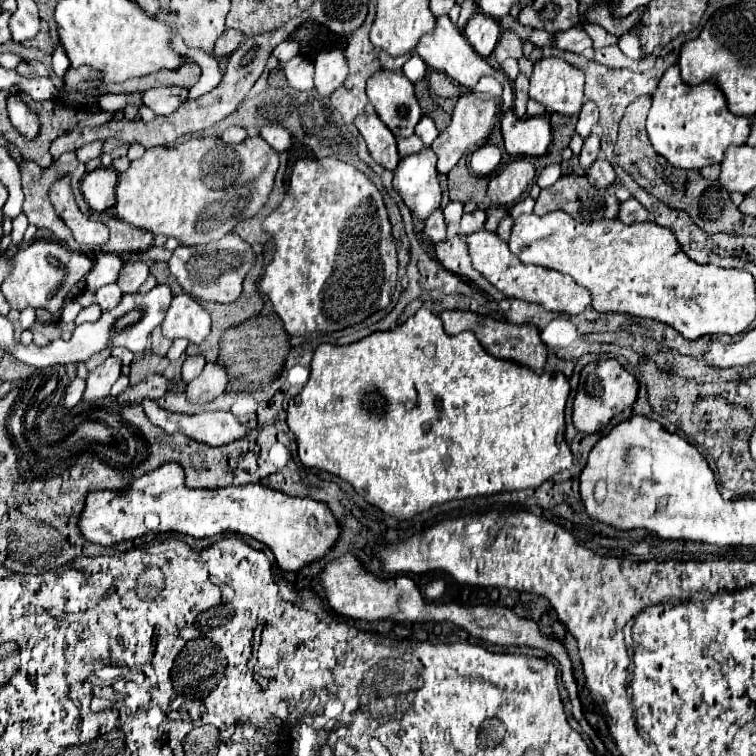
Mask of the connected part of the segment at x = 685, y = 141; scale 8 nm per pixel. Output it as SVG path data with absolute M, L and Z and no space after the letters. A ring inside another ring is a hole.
M672 64L652 94L652 108L646 120L646 130L654 150L664 156L672 166L684 170L700 170L710 164L718 164L724 158L724 150L732 144L744 144L750 134L750 120L744 116L732 116L726 108L724 94L712 82L700 86L688 86L680 78L678 64Z

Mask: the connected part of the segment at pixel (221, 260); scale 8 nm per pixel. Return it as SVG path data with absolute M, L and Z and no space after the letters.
M228 234L218 242L208 242L206 246L178 246L168 260L170 272L176 276L184 292L192 294L198 300L210 302L234 302L242 292L242 282L248 270L254 266L254 250L238 234Z

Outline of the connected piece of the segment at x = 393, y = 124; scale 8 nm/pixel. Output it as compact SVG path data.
M378 70L368 80L366 92L374 110L396 138L414 134L414 126L420 122L422 112L412 82L402 70Z

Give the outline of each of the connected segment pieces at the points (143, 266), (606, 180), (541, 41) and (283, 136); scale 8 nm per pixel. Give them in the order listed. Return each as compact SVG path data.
M136 260L136 262L126 262L122 266L116 284L124 294L132 294L132 292L138 292L138 288L144 284L146 278L148 278L148 264L142 260Z
M596 160L588 168L586 176L588 176L588 182L592 182L592 186L596 186L598 190L606 190L608 186L614 184L614 178L616 178L614 168L612 168L612 164L608 160Z
M530 30L528 34L528 40L536 46L542 46L542 48L550 48L552 46L552 36L546 32L546 30Z
M264 126L264 128L260 130L260 136L266 138L268 144L270 144L274 150L278 150L278 152L290 150L292 140L294 140L292 134L290 134L290 130L284 128L284 126Z

